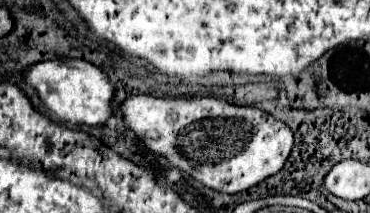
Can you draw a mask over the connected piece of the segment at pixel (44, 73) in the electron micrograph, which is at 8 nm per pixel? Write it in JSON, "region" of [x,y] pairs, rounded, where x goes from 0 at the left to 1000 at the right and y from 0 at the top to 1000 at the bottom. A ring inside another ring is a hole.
{"region":[[[146,277],[97,296],[70,324],[70,399],[92,408],[108,437],[114,484],[162,577],[281,587],[303,549],[314,399],[292,371],[292,352],[270,315],[227,277]]]}

